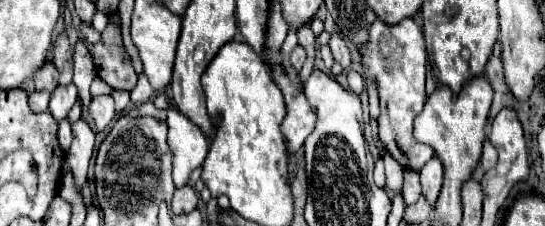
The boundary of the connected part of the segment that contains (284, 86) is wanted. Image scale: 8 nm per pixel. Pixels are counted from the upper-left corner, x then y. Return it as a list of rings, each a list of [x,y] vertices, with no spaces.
[[[277,74],[277,84],[285,96],[285,106],[287,106],[287,114],[281,124],[281,132],[285,136],[285,150],[289,158],[293,158],[295,152],[303,146],[307,134],[311,134],[315,114],[305,94],[301,94],[295,84],[291,84],[287,74]]]

